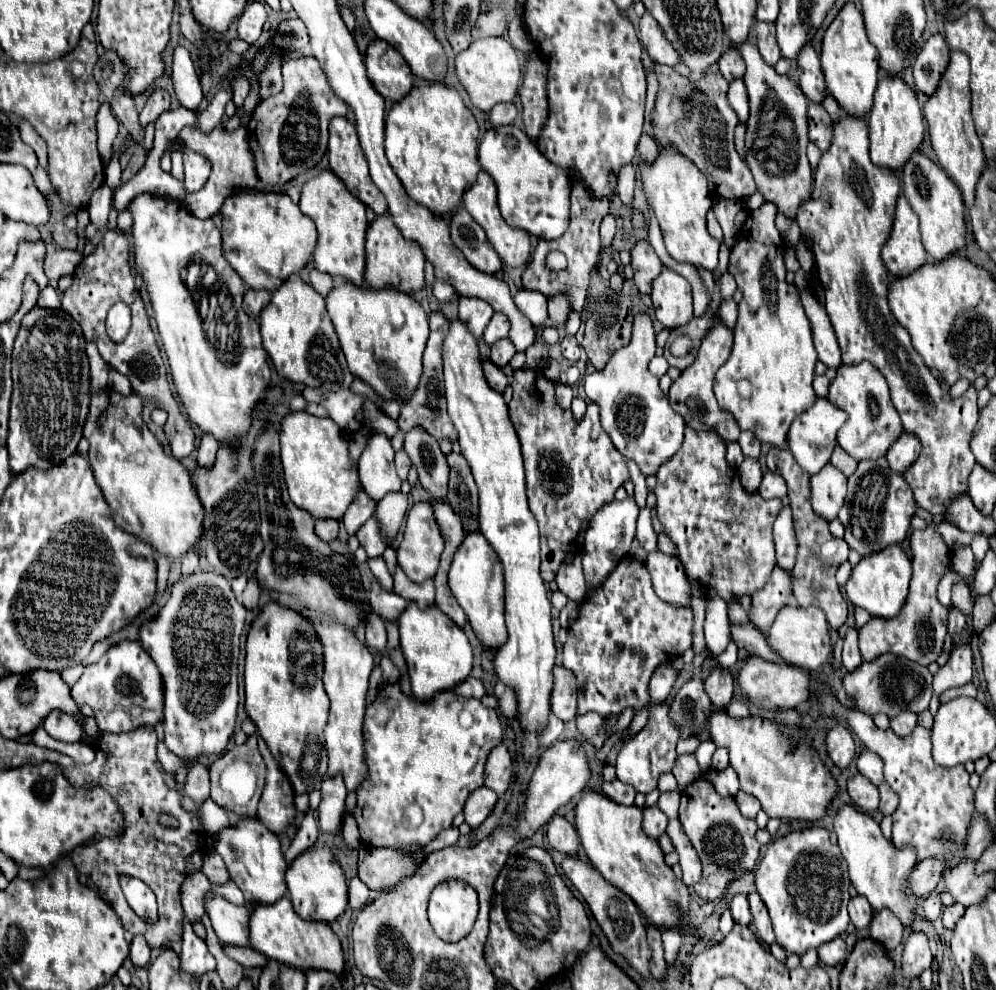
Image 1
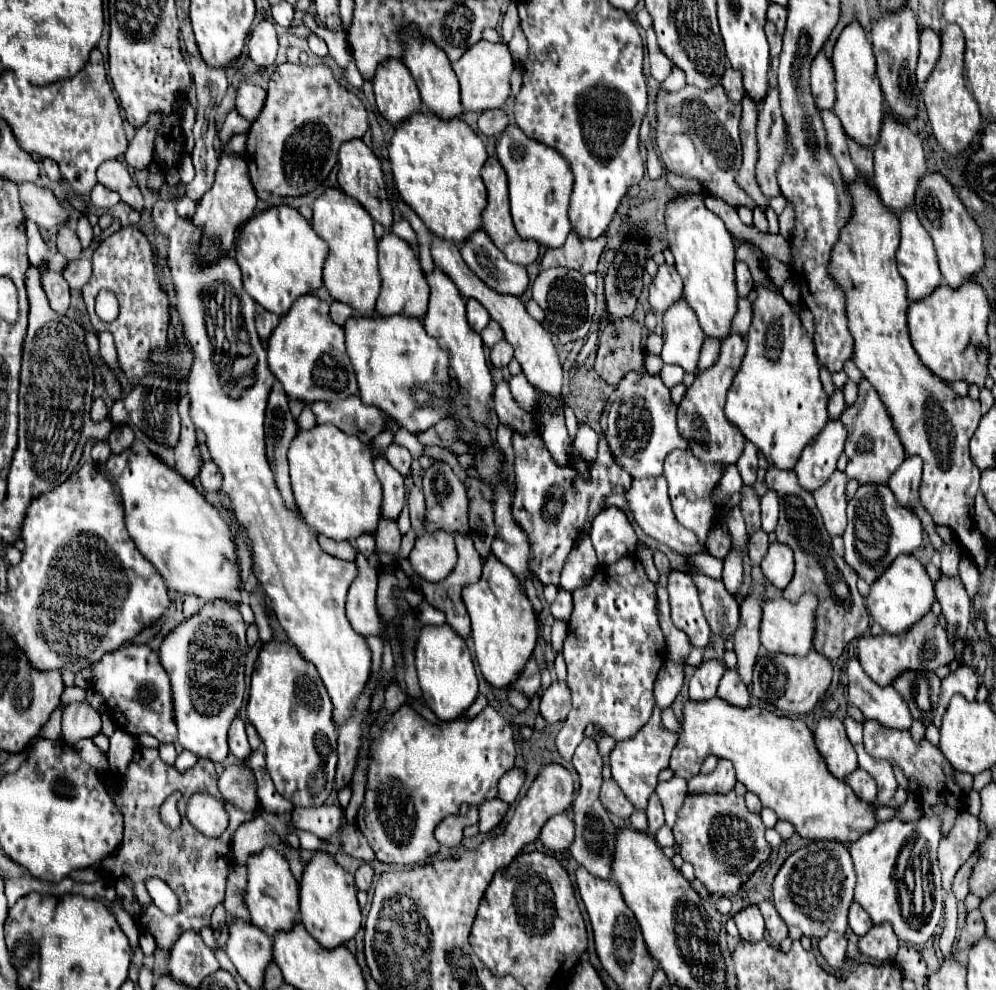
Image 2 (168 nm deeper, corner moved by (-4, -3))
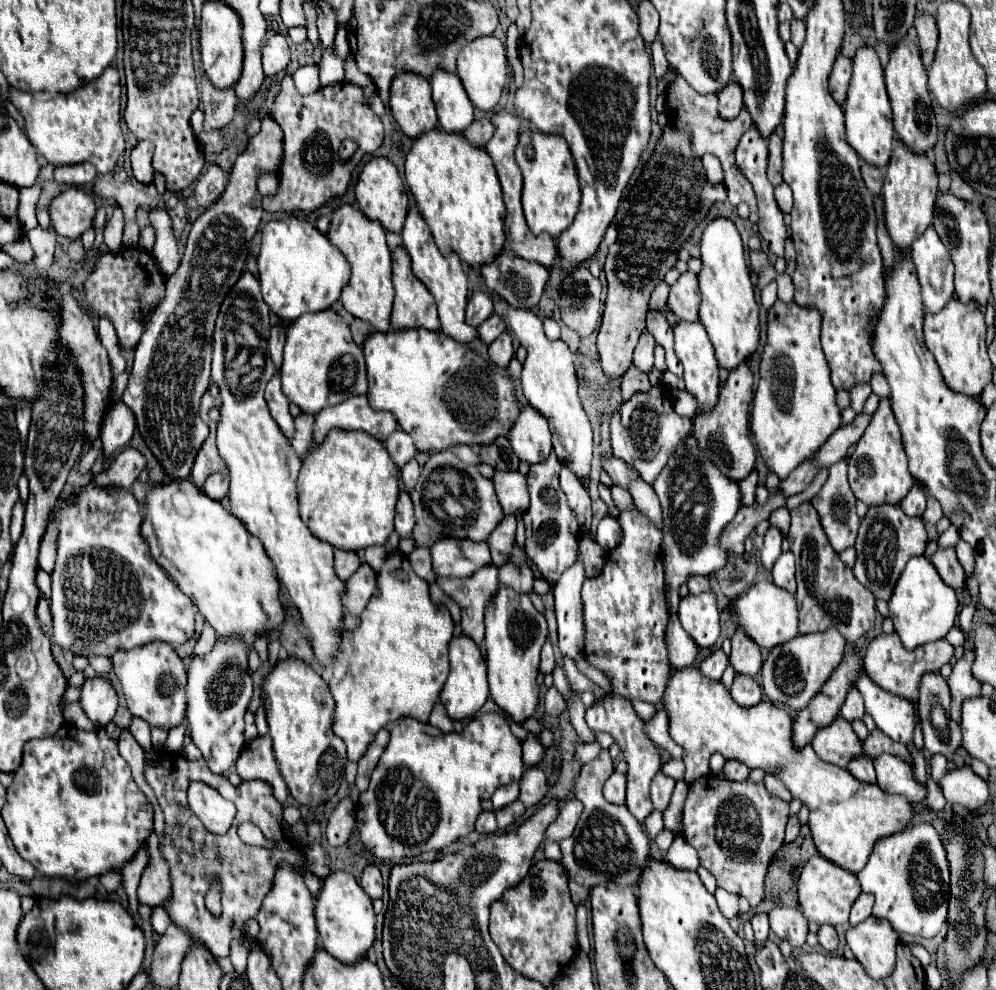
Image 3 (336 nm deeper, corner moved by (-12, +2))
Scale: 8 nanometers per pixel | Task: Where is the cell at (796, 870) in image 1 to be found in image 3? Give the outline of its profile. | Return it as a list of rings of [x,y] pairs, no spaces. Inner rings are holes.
[[[813,856],[801,870],[799,876],[799,908],[809,920],[815,920],[819,924],[845,924],[849,920],[849,910],[853,906],[853,900],[859,896],[861,886],[855,874],[831,864],[829,860],[823,860],[823,856]]]

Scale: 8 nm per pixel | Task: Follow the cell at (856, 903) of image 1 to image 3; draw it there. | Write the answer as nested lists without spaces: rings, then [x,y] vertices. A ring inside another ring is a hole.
[[[861,892],[859,898],[855,900],[853,908],[851,908],[851,916],[849,916],[849,924],[859,924],[861,920],[871,916],[871,908],[873,908],[873,896]]]

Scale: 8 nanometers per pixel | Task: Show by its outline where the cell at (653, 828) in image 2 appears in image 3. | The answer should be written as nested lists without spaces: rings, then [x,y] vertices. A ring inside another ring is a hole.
[[[657,772],[655,774],[655,780],[651,782],[651,800],[653,800],[653,806],[655,810],[663,812],[669,804],[669,798],[673,794],[673,788],[675,788],[675,780],[665,776],[663,772]]]

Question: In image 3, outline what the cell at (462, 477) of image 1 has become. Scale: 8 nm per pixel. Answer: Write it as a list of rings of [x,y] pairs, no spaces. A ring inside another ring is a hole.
[[[505,516],[501,524],[495,528],[495,532],[489,536],[487,542],[489,542],[495,566],[501,566],[511,558],[511,550],[515,544],[515,526],[517,526],[515,518]]]

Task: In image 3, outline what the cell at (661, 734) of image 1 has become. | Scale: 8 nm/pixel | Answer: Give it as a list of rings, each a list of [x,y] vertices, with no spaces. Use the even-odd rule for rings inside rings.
[[[609,692],[603,700],[595,702],[591,708],[587,708],[585,722],[589,724],[589,728],[593,728],[597,732],[609,732],[619,742],[619,748],[621,748],[627,764],[629,764],[629,772],[627,772],[627,802],[625,804],[627,804],[629,812],[639,822],[643,822],[653,812],[653,804],[651,804],[651,798],[649,798],[649,784],[651,784],[653,776],[661,770],[661,758],[657,754],[657,748],[643,734],[643,720],[637,716],[637,712],[633,710],[633,706],[631,706],[631,702],[627,698],[615,696],[613,692]]]

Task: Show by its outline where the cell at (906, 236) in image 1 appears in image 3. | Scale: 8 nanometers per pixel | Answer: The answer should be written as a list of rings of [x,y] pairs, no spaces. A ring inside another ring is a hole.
[[[933,228],[913,242],[911,260],[923,290],[923,306],[927,312],[935,314],[953,298],[953,264]]]

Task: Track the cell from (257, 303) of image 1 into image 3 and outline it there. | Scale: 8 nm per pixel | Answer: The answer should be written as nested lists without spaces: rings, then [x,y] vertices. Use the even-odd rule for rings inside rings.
[[[273,326],[271,328],[271,338],[269,338],[269,356],[279,372],[279,366],[283,362],[283,346],[285,346],[285,328],[283,326]]]

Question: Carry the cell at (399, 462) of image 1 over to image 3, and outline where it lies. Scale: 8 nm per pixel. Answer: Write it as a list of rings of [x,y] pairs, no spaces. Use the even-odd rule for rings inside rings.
[[[403,430],[393,432],[393,434],[387,438],[385,448],[387,448],[391,460],[393,460],[399,468],[405,466],[405,464],[415,456],[415,452],[417,452],[417,450],[415,450],[415,444],[413,444],[413,440],[411,440],[411,436],[407,436],[407,432],[403,432]]]

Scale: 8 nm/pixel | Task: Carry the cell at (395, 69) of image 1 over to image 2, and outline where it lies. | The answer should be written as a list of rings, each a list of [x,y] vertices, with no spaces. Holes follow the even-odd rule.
[[[387,59],[377,67],[373,89],[379,113],[393,125],[421,109],[415,79],[399,59]]]

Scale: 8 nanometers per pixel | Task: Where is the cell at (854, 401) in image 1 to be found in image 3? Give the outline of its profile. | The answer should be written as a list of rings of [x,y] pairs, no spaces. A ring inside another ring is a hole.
[[[883,398],[877,412],[873,414],[873,420],[861,440],[857,442],[855,452],[849,460],[849,484],[857,500],[865,502],[867,506],[875,504],[899,504],[911,486],[915,484],[909,468],[907,468],[907,454],[903,448],[901,432],[895,422],[895,416],[891,412],[891,404]]]

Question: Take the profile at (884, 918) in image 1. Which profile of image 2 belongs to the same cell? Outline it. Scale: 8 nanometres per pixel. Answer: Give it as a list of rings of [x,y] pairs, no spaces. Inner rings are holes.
[[[887,923],[873,925],[869,933],[859,939],[859,951],[875,961],[893,961],[899,949],[899,939]]]

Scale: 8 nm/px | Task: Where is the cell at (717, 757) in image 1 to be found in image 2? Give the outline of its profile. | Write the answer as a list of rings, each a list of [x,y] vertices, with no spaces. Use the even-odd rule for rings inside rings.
[[[719,759],[713,773],[697,775],[689,781],[689,793],[727,793],[733,789],[735,781],[735,769],[731,761]]]

